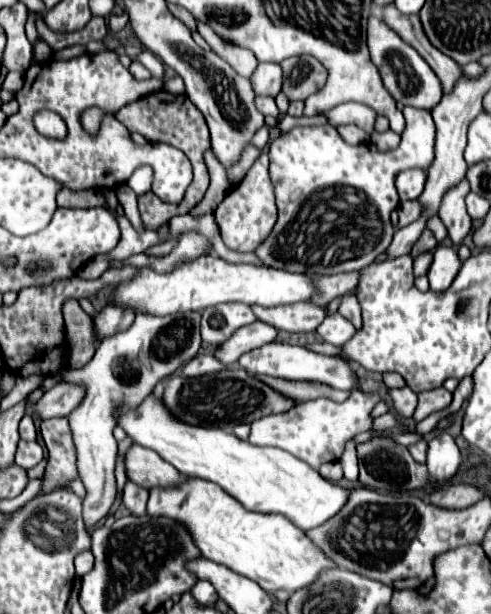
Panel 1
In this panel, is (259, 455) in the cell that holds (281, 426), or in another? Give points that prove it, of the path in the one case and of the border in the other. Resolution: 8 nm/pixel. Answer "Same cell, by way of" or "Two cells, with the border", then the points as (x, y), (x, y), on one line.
Two cells, with the border (248, 440), (255, 446), (275, 447), (285, 450), (285, 452), (296, 456), (305, 464), (311, 466), (311, 468), (319, 471)

